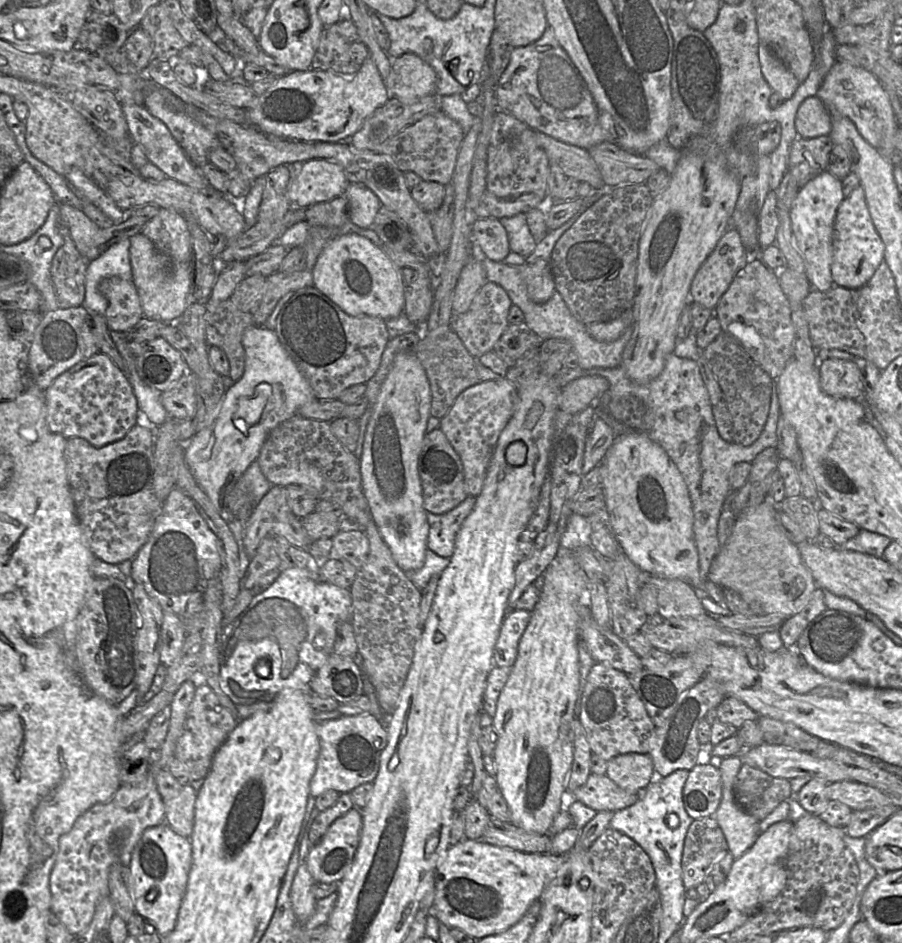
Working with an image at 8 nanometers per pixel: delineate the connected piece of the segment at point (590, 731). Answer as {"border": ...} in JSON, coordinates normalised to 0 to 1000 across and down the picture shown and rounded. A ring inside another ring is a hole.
{"border":[[[660,702],[647,727],[641,761],[656,799],[672,807],[693,799],[718,800],[726,773],[696,717],[670,703]]]}

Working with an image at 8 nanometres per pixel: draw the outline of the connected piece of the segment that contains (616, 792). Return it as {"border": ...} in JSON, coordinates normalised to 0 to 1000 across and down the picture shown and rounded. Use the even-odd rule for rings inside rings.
{"border":[[[654,820],[647,832],[633,841],[637,847],[657,859],[685,860],[703,853],[711,840],[698,840],[684,834],[673,822]]]}

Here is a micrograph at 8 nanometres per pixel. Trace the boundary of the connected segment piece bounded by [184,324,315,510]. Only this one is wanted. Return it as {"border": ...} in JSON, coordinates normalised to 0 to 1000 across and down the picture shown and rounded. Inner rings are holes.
{"border":[[[282,344],[271,351],[268,363],[273,374],[269,399],[253,408],[236,449],[217,458],[204,476],[207,493],[242,541],[246,541],[247,521],[285,488],[299,457],[349,422],[340,402],[313,367],[305,350]]]}

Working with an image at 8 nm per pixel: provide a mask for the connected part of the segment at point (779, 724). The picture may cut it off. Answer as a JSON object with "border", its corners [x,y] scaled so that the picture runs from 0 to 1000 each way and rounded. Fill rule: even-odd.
{"border":[[[841,759],[838,766],[846,777],[847,788],[853,790],[866,790],[887,796],[901,797],[914,786],[880,768],[850,759]]]}

